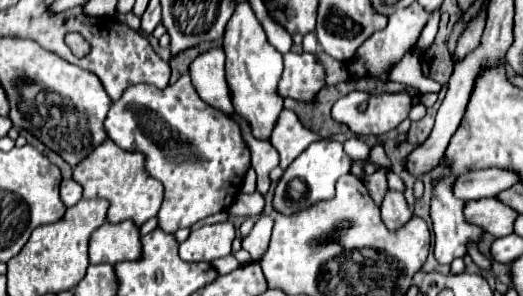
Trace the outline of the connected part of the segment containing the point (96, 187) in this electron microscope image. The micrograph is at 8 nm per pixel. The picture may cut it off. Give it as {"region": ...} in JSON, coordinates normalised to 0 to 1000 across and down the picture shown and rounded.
{"region":[[[210,470],[187,490],[157,551],[149,551],[141,564],[138,598],[145,618],[157,625],[161,672],[203,672],[210,686],[210,706],[203,726],[207,753],[229,753],[249,740],[256,760],[272,760],[287,733],[298,733],[314,659],[310,625],[291,598],[279,598],[279,578],[272,571],[272,524],[233,510]]]}

